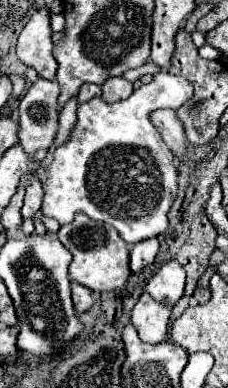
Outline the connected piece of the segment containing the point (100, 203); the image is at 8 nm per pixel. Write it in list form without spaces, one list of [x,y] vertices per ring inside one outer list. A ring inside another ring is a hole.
[[[160,71],[154,75],[154,81],[138,87],[128,99],[118,103],[106,103],[96,97],[78,105],[78,121],[68,141],[54,149],[54,161],[48,173],[48,183],[44,185],[44,201],[42,213],[54,217],[56,221],[72,223],[76,213],[86,213],[94,221],[110,223],[120,237],[134,245],[138,241],[158,237],[168,227],[168,209],[176,199],[176,163],[172,151],[160,139],[160,133],[150,123],[150,113],[156,109],[178,109],[192,97],[192,85],[168,71]]]

